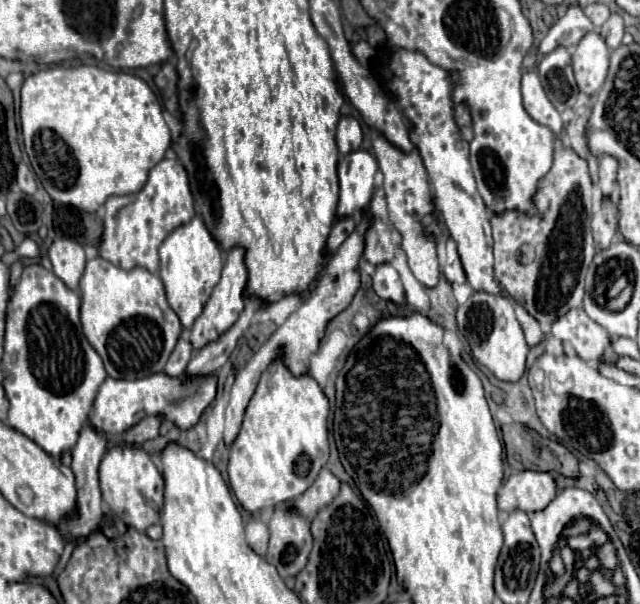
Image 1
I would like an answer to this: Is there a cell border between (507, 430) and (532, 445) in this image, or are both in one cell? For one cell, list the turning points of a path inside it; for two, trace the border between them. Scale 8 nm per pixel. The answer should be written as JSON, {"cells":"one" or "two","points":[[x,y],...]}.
{"cells":"one","points":[[519,443]]}

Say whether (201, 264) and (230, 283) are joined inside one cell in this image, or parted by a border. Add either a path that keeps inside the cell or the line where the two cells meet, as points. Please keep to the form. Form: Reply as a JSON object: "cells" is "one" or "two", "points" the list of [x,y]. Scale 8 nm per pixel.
{"cells":"two","points":[[188,332],[192,329],[192,324],[197,320],[197,317],[203,312],[203,307],[209,300],[215,285],[221,280],[225,253]]}

